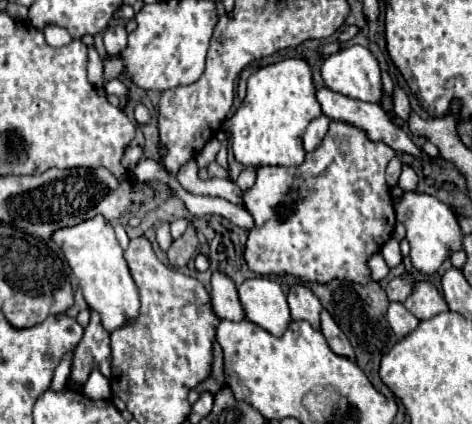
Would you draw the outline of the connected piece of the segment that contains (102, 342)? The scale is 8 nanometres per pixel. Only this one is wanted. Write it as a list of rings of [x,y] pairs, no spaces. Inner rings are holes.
[[[90,311],[90,323],[86,325],[84,337],[74,351],[68,387],[84,385],[90,371],[94,371],[94,369],[98,369],[98,371],[102,371],[102,375],[110,377],[110,365],[112,365],[110,333],[102,327],[100,315],[96,311]]]

